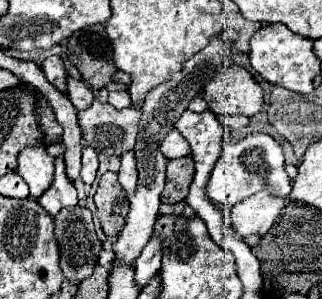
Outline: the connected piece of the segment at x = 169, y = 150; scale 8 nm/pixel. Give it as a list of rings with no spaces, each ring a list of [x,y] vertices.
[[[172,129],[166,139],[162,141],[162,153],[166,159],[178,159],[190,155],[190,145],[186,139],[182,139],[182,133],[178,129]]]

